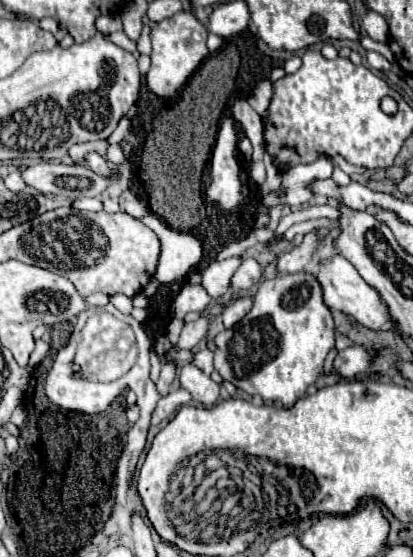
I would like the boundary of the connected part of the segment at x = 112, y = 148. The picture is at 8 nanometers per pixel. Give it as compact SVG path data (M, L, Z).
M110 144L110 146L108 146L108 152L106 152L106 160L112 162L112 164L116 164L116 166L122 166L126 158L124 158L124 152L122 152L120 146Z

